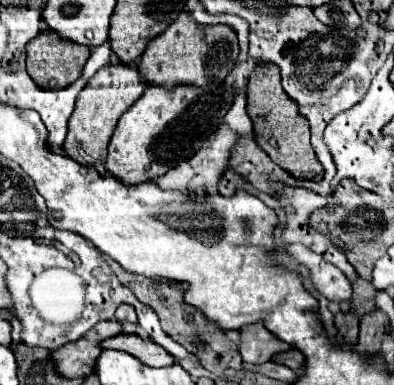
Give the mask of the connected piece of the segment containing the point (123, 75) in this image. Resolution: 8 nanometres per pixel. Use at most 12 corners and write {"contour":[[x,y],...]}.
{"contour":[[102,67],[76,99],[62,145],[104,169],[120,115],[142,95],[136,67]]}

